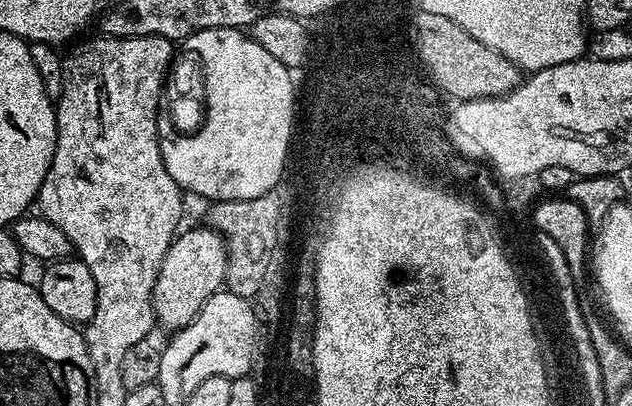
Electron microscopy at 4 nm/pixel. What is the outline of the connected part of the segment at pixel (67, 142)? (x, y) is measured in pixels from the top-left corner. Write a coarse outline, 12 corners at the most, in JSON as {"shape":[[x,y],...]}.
{"shape":[[173,45],[65,57],[37,209],[127,317],[151,296],[184,190],[159,150]]}

